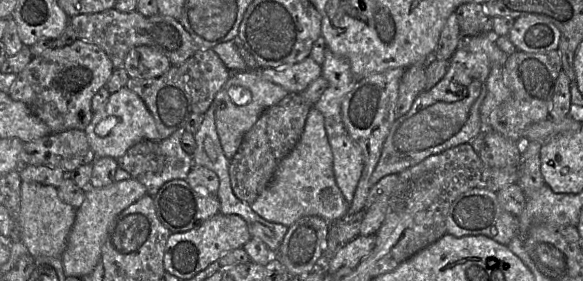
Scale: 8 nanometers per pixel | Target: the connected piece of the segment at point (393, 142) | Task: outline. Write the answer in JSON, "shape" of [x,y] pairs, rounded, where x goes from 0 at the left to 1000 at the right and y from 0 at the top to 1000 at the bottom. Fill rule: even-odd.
{"shape":[[[846,107],[791,132],[789,160],[770,214],[756,285],[736,320],[722,327],[702,395],[674,434],[636,626],[636,665],[659,626],[684,619],[739,552],[808,509],[828,463],[823,377],[834,338],[834,281],[842,238],[864,235],[873,199],[851,157],[852,132]]]}

